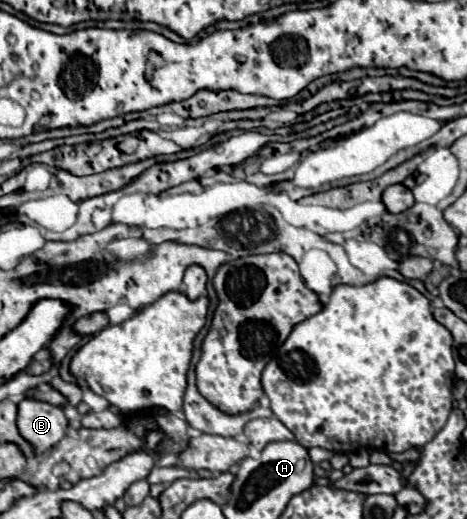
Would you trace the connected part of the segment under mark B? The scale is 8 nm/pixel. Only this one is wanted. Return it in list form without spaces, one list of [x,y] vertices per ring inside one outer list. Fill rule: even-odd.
[[[27,397],[19,403],[17,427],[21,437],[37,455],[41,455],[49,451],[61,437],[65,437],[69,425],[61,407]]]

